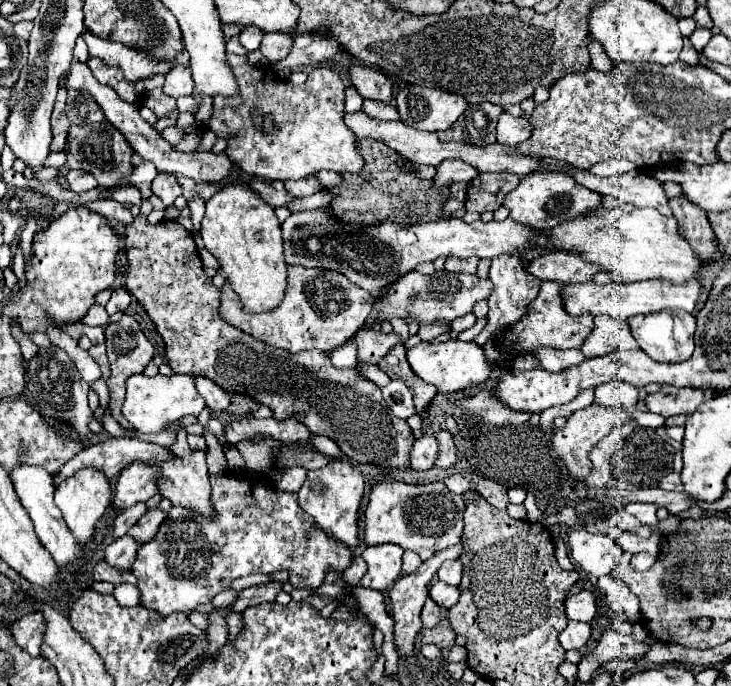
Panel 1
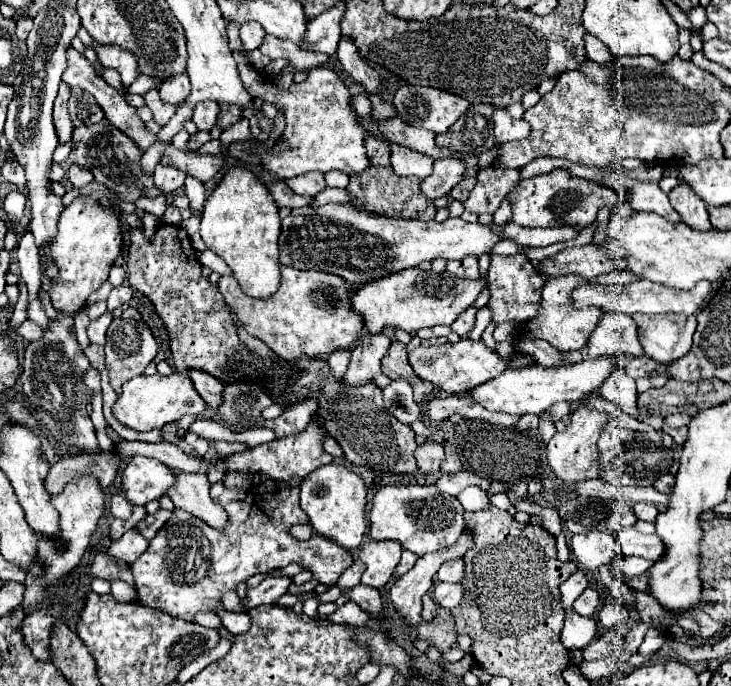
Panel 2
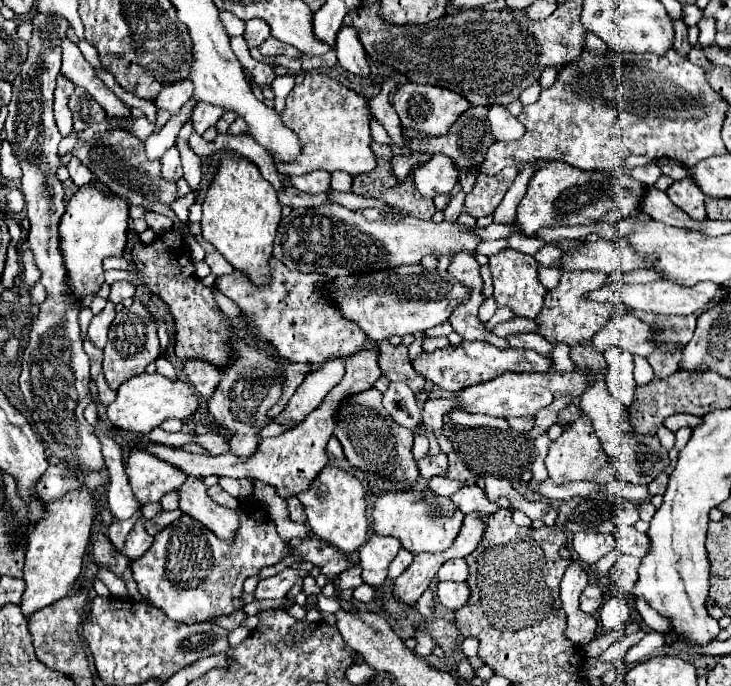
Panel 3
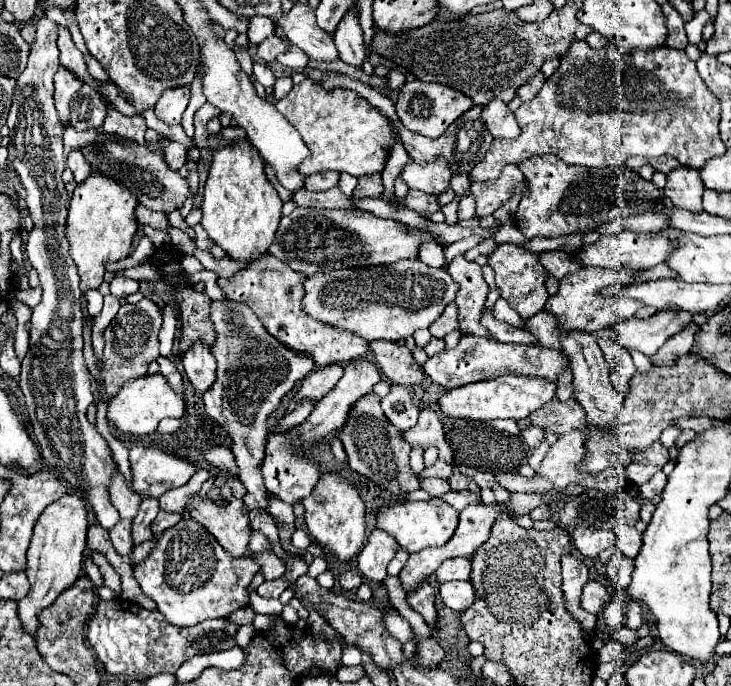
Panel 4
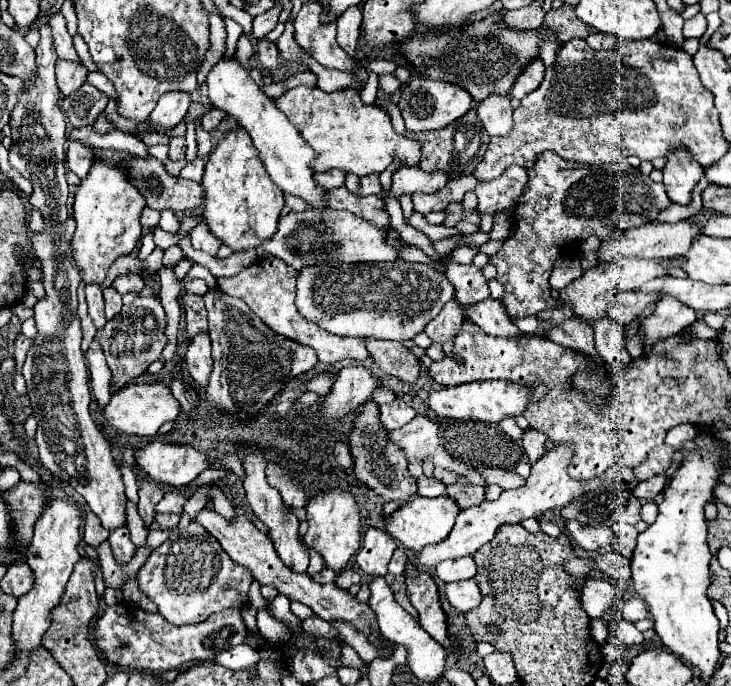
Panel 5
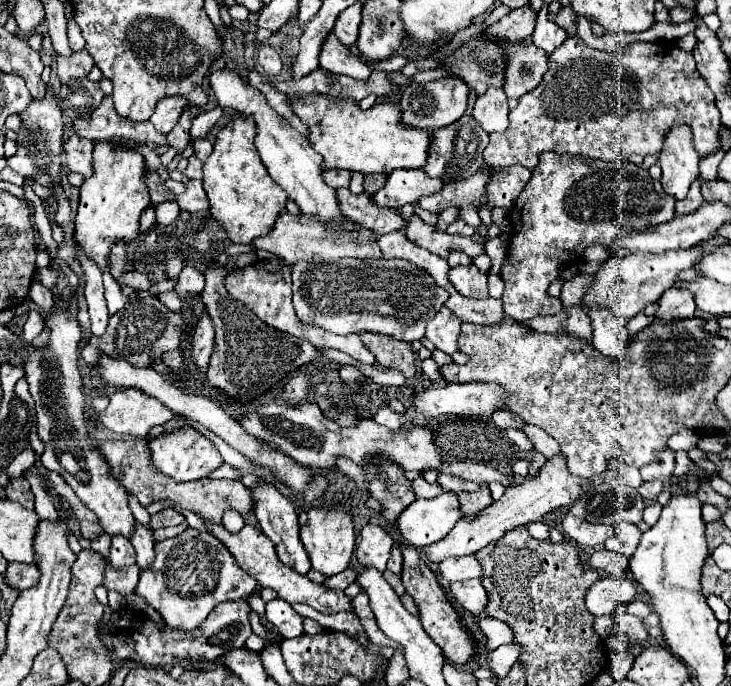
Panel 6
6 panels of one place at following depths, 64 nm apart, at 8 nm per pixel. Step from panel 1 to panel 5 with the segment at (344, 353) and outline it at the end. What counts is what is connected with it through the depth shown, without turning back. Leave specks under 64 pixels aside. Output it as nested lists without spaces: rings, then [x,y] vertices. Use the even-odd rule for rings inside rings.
[[[322,372],[322,374],[318,374],[318,376],[314,376],[312,380],[306,382],[306,390],[308,392],[316,392],[318,396],[326,396],[330,392],[334,380],[336,380],[336,374]]]

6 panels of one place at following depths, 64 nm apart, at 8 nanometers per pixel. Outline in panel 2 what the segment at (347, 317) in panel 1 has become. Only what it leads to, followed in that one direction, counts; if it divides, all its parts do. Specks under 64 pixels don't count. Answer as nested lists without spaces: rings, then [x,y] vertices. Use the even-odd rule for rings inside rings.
[[[282,266],[280,292],[272,300],[248,300],[232,276],[222,276],[218,288],[244,330],[286,360],[294,360],[296,356],[328,358],[334,350],[352,350],[364,330],[364,318],[352,308],[354,288],[336,274]]]

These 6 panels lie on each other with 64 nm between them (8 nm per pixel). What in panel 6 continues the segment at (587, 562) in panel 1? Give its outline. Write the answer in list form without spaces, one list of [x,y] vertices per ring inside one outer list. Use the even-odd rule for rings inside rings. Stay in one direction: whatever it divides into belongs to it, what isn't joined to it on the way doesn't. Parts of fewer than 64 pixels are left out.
[[[566,514],[562,520],[562,528],[570,540],[580,546],[600,548],[612,536],[612,526],[594,526],[582,518]]]

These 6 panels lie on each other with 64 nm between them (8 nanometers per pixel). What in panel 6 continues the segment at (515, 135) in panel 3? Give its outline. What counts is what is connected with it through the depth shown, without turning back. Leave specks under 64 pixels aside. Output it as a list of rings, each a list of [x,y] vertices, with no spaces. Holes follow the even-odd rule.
[[[488,88],[484,96],[476,98],[472,116],[488,132],[504,132],[508,128],[508,98],[500,88]]]

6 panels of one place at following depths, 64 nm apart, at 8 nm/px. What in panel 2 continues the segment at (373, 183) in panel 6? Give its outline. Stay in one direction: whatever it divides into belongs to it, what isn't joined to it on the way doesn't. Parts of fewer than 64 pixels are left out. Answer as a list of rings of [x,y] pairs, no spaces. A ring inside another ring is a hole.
[[[368,136],[364,140],[366,146],[366,156],[370,160],[370,166],[360,172],[350,176],[348,192],[352,196],[350,204],[358,210],[376,214],[376,216],[388,216],[388,218],[406,218],[406,220],[432,220],[434,218],[434,204],[430,198],[426,198],[420,192],[420,180],[418,178],[402,178],[392,170],[390,164],[390,146],[388,142],[376,140]]]

